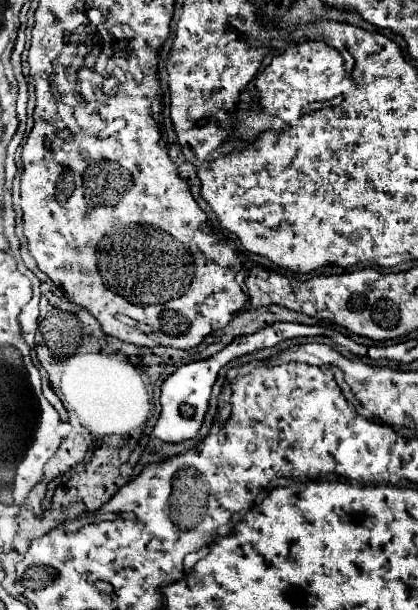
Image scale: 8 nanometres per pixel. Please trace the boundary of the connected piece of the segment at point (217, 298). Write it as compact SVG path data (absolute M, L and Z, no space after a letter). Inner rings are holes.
M35 69L33 71L35 89L37 89L35 91L37 105L35 105L35 113L33 113L35 127L31 129L31 133L27 137L27 143L23 147L23 167L25 169L23 169L23 177L21 177L21 211L23 211L25 235L27 235L27 241L29 241L29 253L35 257L39 269L55 285L59 285L65 291L67 299L71 303L79 305L79 307L85 307L101 323L101 327L103 327L103 331L107 335L113 335L113 337L117 337L121 341L127 341L127 343L133 343L133 345L143 345L143 347L157 347L157 345L177 347L177 349L193 349L193 347L197 347L203 341L203 337L207 337L211 331L223 329L237 315L235 311L245 307L247 295L233 281L233 275L239 273L241 259L233 251L231 245L221 245L221 243L215 241L213 235L209 235L209 233L205 233L201 229L195 229L199 225L199 205L197 205L197 201L191 195L189 183L179 177L179 171L177 171L175 163L167 155L167 146L169 145L166 141L161 141L163 135L161 135L161 129L159 129L159 123L151 115L151 93L145 95L145 97L137 97L139 99L137 105L141 105L141 109L137 109L137 113L125 113L125 123L127 125L119 133L115 133L111 137L105 137L105 139L81 137L81 135L77 135L77 139L71 139L71 135L67 137L67 133L59 133L59 131L63 131L61 129L63 121L55 113L55 99L39 99L39 83L43 81L43 85L47 87L45 81L49 81L49 79L39 79L37 73L39 71ZM49 133L57 135L57 143L51 141Z

